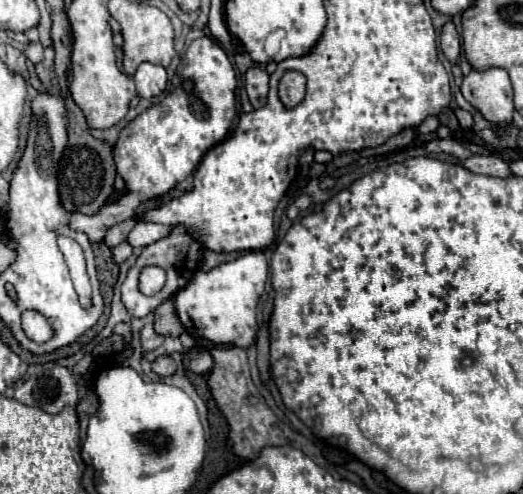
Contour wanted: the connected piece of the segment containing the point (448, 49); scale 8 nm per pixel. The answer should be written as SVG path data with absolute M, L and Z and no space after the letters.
M449 20L443 30L441 30L441 50L443 54L455 64L457 58L459 58L459 36L457 36L457 30L455 30L455 24Z

